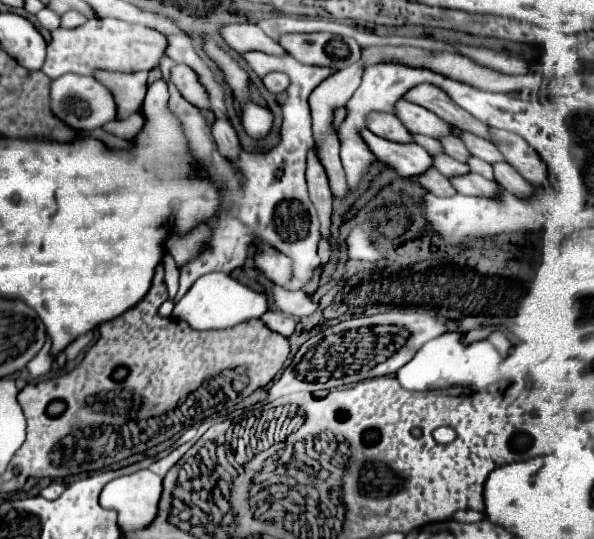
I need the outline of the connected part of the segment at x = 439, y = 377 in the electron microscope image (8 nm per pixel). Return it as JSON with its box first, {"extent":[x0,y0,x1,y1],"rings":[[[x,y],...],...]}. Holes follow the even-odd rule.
{"extent":[396,333,510,391],"rings":[[[444,333],[428,343],[414,355],[410,363],[406,363],[398,373],[396,379],[404,389],[408,391],[426,391],[426,389],[440,389],[446,385],[462,385],[462,387],[474,387],[474,389],[484,389],[500,379],[510,377],[506,373],[506,363],[496,349],[480,349],[480,341],[474,341],[470,345],[462,343],[462,339],[454,337],[452,333]],[[474,349],[474,353],[472,353]]]}

